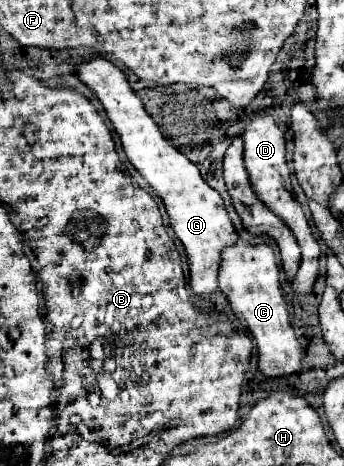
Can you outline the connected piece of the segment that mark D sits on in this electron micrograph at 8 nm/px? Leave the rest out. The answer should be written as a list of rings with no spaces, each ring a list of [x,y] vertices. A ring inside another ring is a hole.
[[[252,113],[248,117],[248,127],[242,135],[244,141],[244,163],[248,169],[248,177],[252,183],[254,193],[258,199],[274,213],[278,215],[294,233],[300,249],[302,249],[302,263],[298,269],[298,275],[292,283],[292,289],[296,293],[308,295],[314,289],[314,283],[318,279],[318,259],[320,259],[320,245],[312,235],[312,229],[306,221],[306,215],[302,211],[302,205],[292,195],[292,183],[290,183],[290,169],[286,163],[286,139],[282,129],[274,123],[274,119],[268,113]]]

